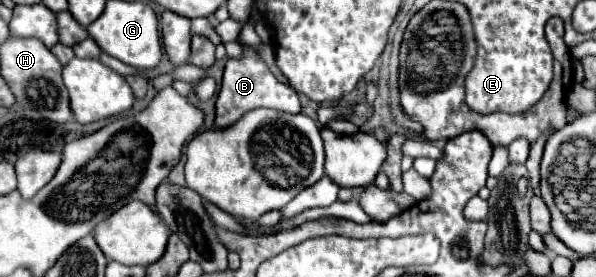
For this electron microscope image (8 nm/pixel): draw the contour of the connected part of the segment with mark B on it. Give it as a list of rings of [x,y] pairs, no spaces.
[[[252,25],[244,27],[244,31],[240,33],[238,43],[244,49],[244,55],[240,59],[228,59],[226,69],[224,69],[224,79],[222,79],[222,87],[218,93],[218,101],[216,101],[216,127],[230,127],[234,125],[244,113],[258,109],[258,107],[268,107],[268,109],[276,109],[276,111],[284,111],[284,113],[300,113],[302,105],[300,99],[296,95],[296,91],[292,91],[288,85],[280,83],[272,71],[268,69],[268,65],[262,61],[260,57],[260,45],[262,39],[258,37],[258,33],[254,31]]]

